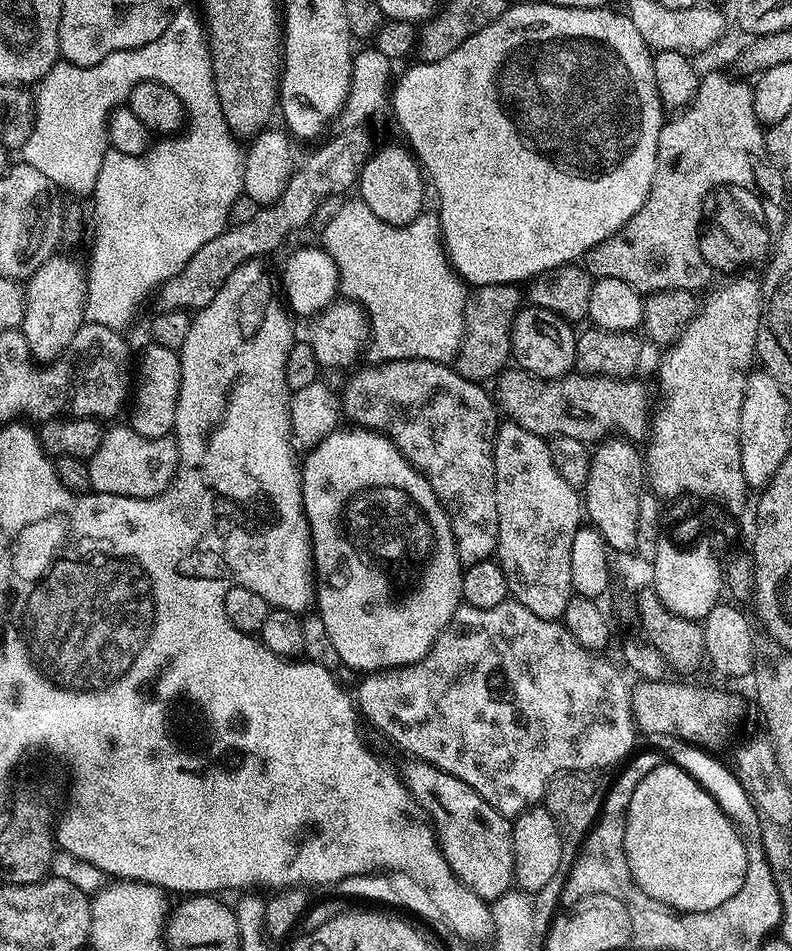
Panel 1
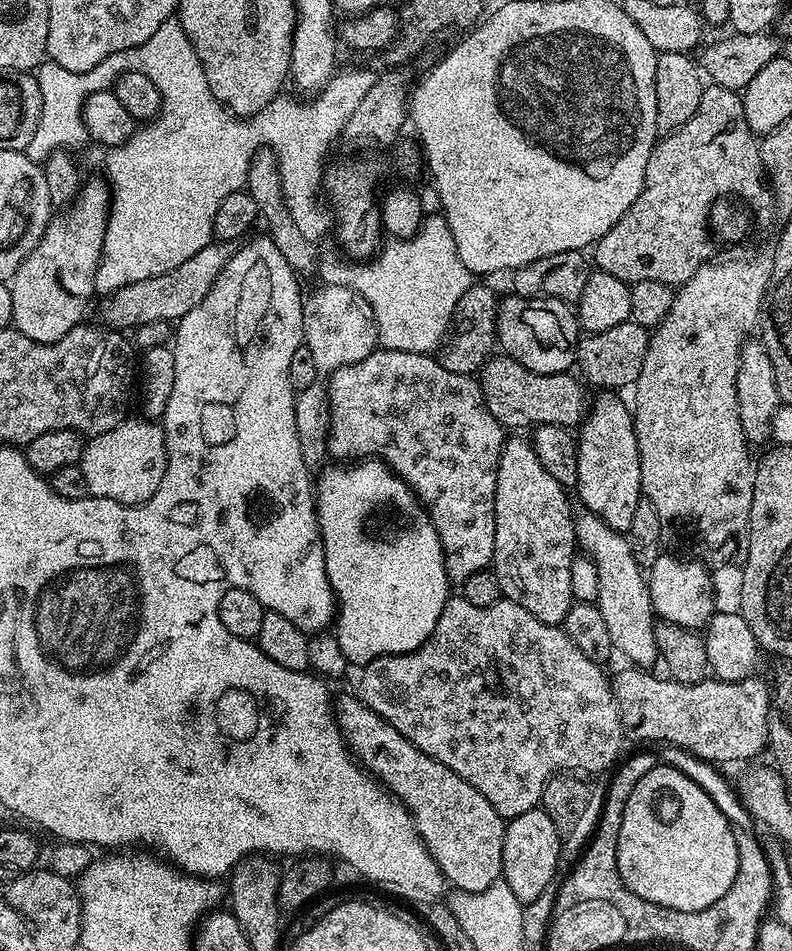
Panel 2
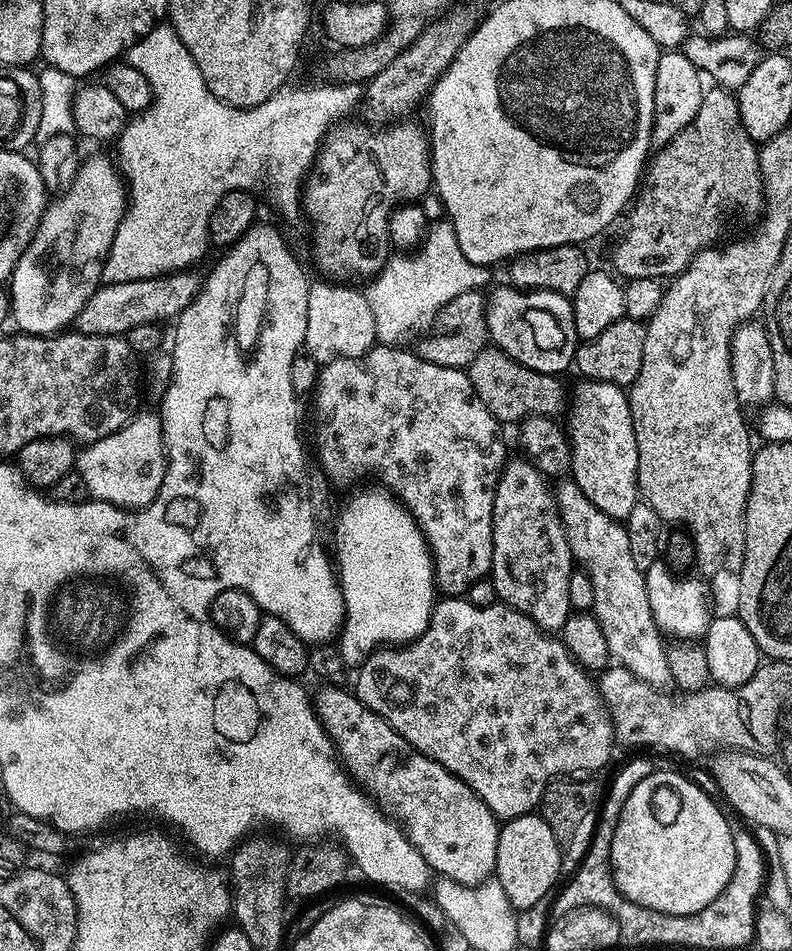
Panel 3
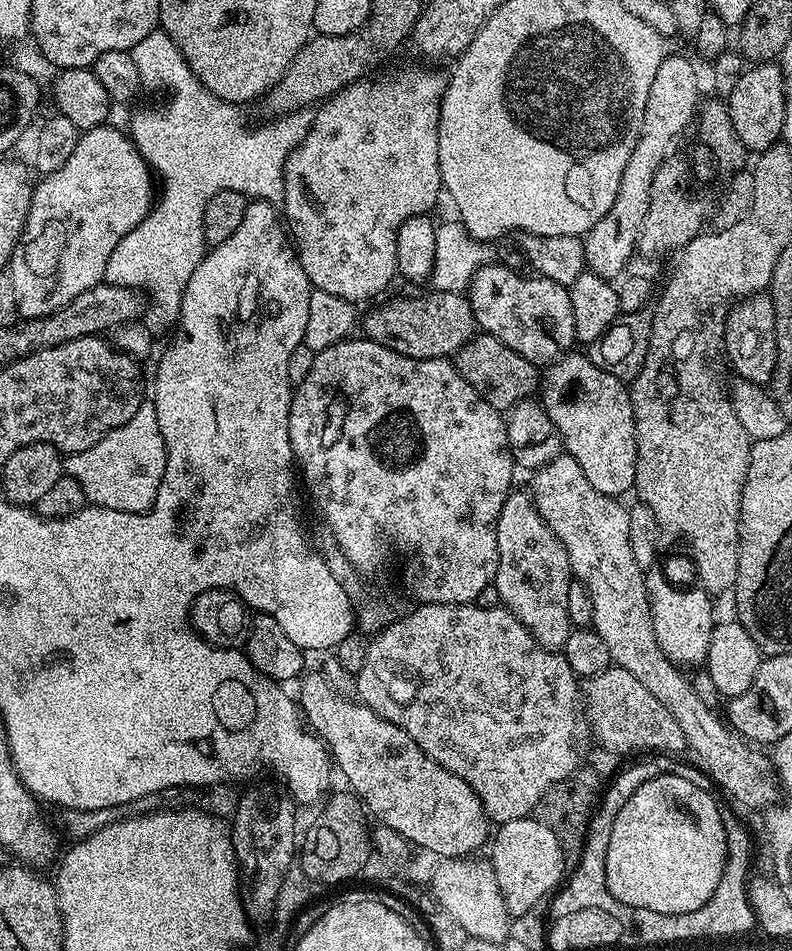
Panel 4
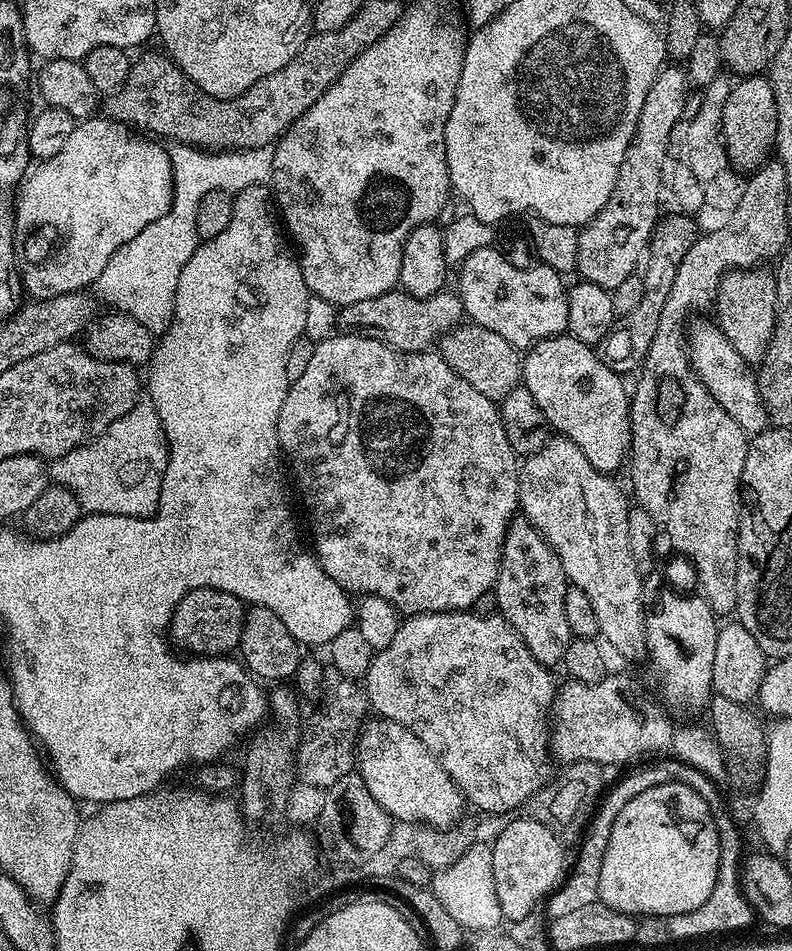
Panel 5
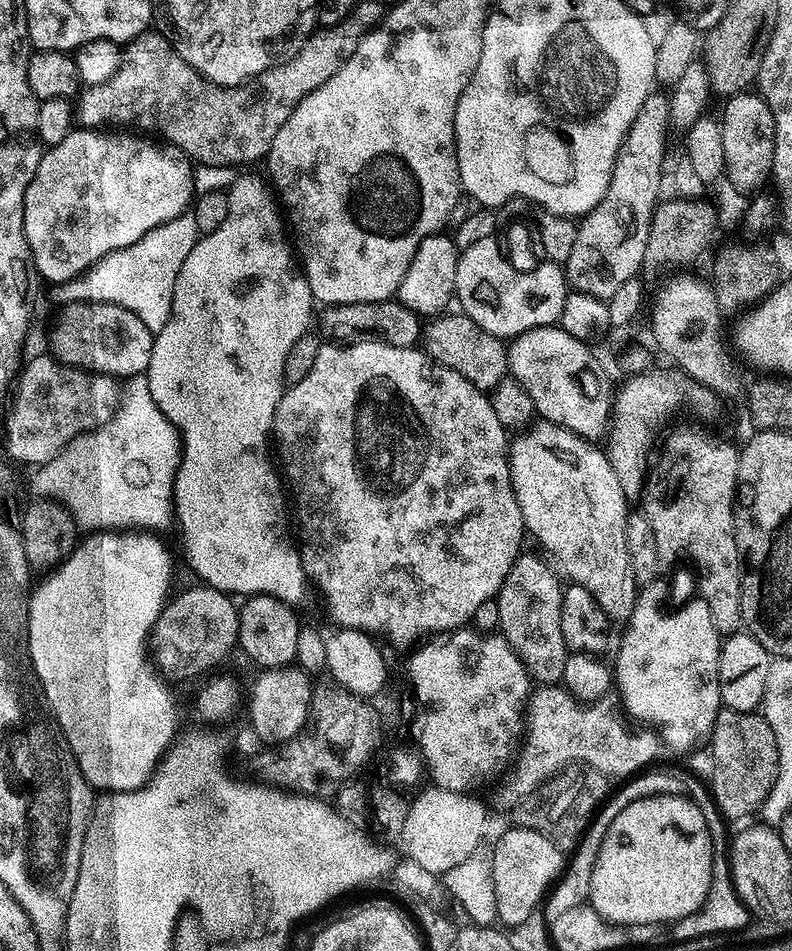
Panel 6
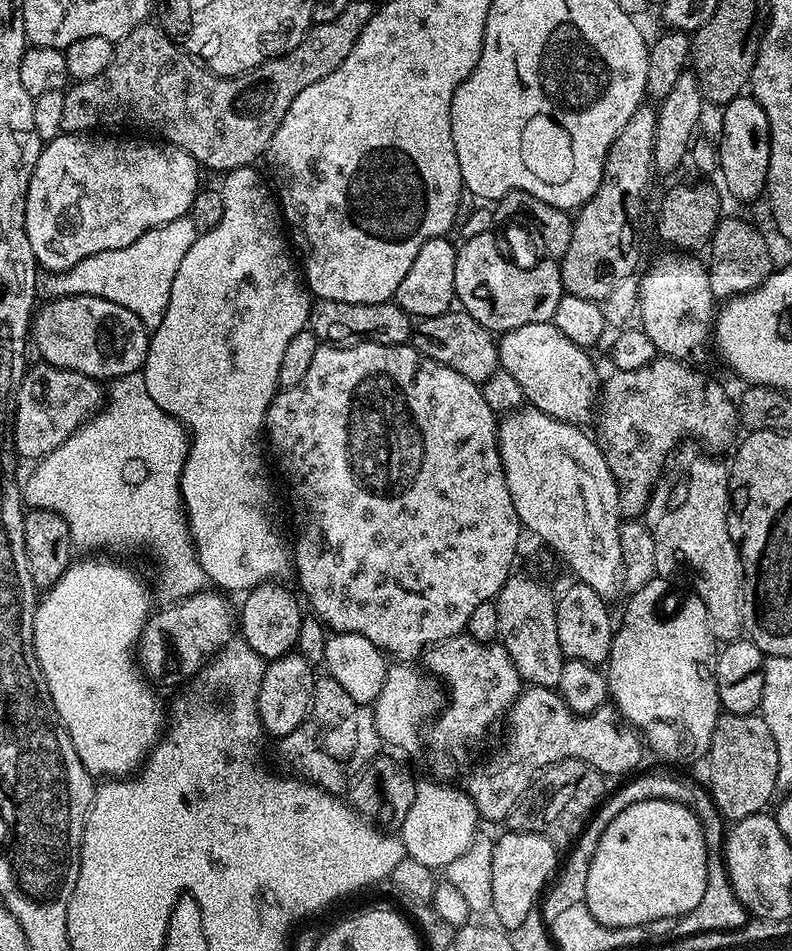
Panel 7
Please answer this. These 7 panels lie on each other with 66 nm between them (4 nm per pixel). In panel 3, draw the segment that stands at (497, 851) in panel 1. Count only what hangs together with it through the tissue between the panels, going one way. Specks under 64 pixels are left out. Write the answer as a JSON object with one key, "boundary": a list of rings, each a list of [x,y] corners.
{"boundary":[[[324,686],[314,692],[314,707],[316,717],[332,739],[336,747],[337,757],[349,777],[367,795],[376,801],[376,807],[395,820],[404,830],[408,841],[422,854],[429,869],[441,877],[462,882],[463,884],[480,884],[489,879],[496,870],[496,847],[500,824],[493,812],[488,809],[486,802],[478,798],[474,790],[462,778],[458,778],[446,766],[434,762],[426,754],[422,754],[398,730],[394,730],[374,710],[370,710],[356,697],[355,691],[348,692],[344,686]]]}

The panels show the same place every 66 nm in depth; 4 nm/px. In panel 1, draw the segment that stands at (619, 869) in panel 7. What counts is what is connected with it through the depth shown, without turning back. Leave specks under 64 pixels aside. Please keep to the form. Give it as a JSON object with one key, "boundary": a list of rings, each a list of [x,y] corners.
{"boundary":[[[662,762],[654,770],[650,770],[650,774],[646,774],[646,778],[642,778],[642,782],[638,782],[638,787],[634,789],[634,798],[630,798],[630,810],[624,821],[626,822],[624,850],[626,862],[630,866],[630,874],[634,878],[634,882],[638,886],[642,886],[642,890],[646,890],[646,894],[650,894],[650,898],[658,898],[658,902],[666,902],[666,906],[675,908],[677,912],[709,912],[714,910],[714,906],[722,906],[722,902],[726,902],[726,898],[734,898],[734,894],[738,894],[738,890],[746,878],[746,850],[743,848],[742,838],[738,836],[734,824],[724,813],[721,801],[715,800],[694,777],[686,774],[686,770],[682,770],[679,763]]]}

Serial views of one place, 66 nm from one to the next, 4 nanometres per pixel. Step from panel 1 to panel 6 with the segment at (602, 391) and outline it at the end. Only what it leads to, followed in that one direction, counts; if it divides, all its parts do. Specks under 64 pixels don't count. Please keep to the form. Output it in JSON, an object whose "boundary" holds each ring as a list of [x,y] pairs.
{"boundary":[[[457,314],[437,315],[422,330],[422,348],[431,360],[462,374],[475,388],[491,390],[499,386],[509,375],[508,350],[505,341],[499,336],[482,330],[469,316]]]}

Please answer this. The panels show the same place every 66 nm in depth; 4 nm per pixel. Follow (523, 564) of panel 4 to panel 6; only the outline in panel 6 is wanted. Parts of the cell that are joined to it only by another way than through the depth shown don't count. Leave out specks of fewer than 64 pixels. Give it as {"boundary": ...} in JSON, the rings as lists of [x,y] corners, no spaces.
{"boundary":[[[525,551],[510,566],[510,572],[506,574],[500,593],[495,598],[500,619],[498,632],[506,638],[506,642],[510,642],[537,685],[556,686],[564,679],[566,658],[570,651],[566,638],[562,638],[564,588],[557,569],[543,555],[540,556]]]}

